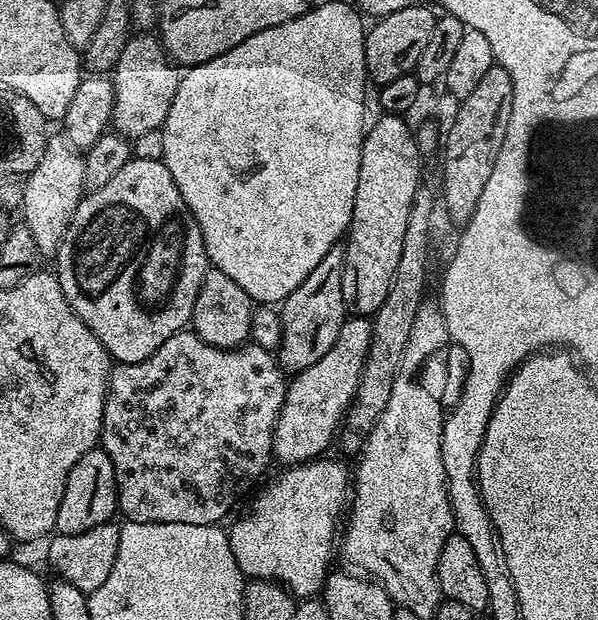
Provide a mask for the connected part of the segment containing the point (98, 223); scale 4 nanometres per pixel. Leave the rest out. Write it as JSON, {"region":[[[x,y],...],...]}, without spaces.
{"region":[[[131,159],[98,190],[88,192],[84,199],[80,201],[78,210],[74,210],[74,218],[66,230],[66,238],[62,238],[62,246],[54,257],[54,275],[60,282],[62,294],[66,294],[66,302],[86,322],[86,326],[102,342],[102,346],[108,351],[109,357],[113,361],[121,364],[133,364],[142,362],[142,358],[150,358],[174,334],[185,331],[189,327],[192,311],[194,310],[194,298],[198,298],[198,290],[202,286],[202,278],[207,274],[210,267],[204,239],[200,233],[200,227],[195,218],[192,217],[191,210],[186,206],[182,194],[178,194],[178,186],[174,186],[174,178],[170,178],[170,170],[166,170],[163,160],[138,160]]]}

